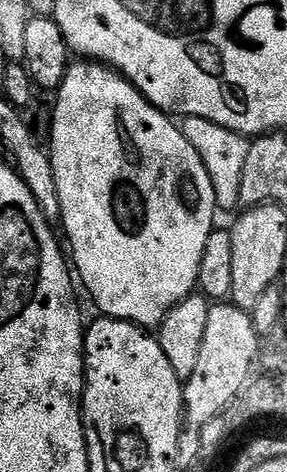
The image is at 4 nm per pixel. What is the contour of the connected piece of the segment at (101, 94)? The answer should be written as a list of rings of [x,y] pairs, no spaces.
[[[76,61],[71,64],[64,78],[64,84],[55,92],[56,112],[52,115],[52,168],[54,169],[54,185],[58,185],[58,201],[60,202],[60,223],[68,234],[67,246],[70,248],[70,259],[74,264],[75,274],[84,282],[90,298],[96,302],[101,316],[109,319],[121,319],[127,323],[135,323],[145,329],[159,328],[160,322],[187,295],[197,290],[198,265],[202,265],[202,253],[206,249],[206,237],[217,226],[218,208],[214,197],[214,185],[210,181],[210,173],[206,173],[206,165],[202,165],[202,157],[194,150],[194,145],[186,141],[183,130],[176,127],[171,118],[159,111],[148,98],[128,82],[123,75],[111,67],[95,61]]]

